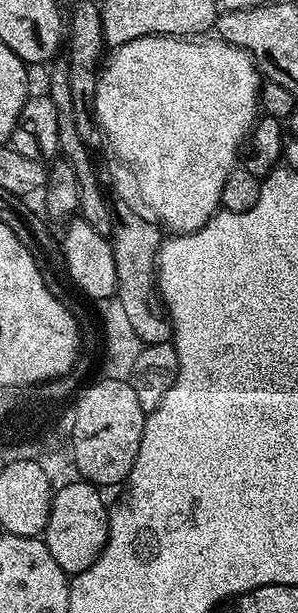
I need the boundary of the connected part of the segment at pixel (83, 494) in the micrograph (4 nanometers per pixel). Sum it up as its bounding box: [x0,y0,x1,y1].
[43,481,111,576]

